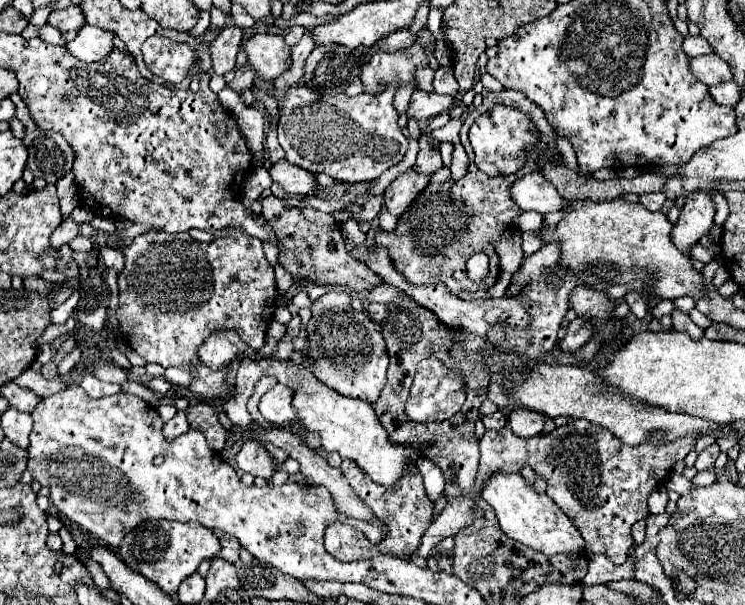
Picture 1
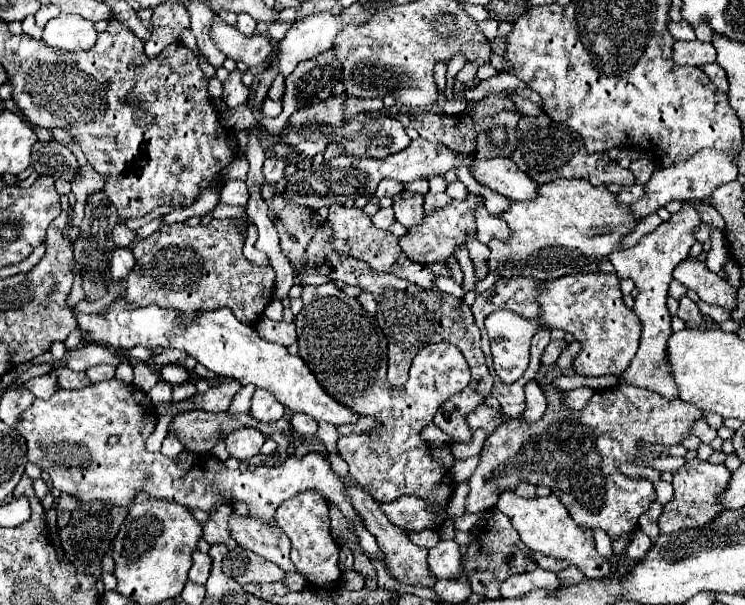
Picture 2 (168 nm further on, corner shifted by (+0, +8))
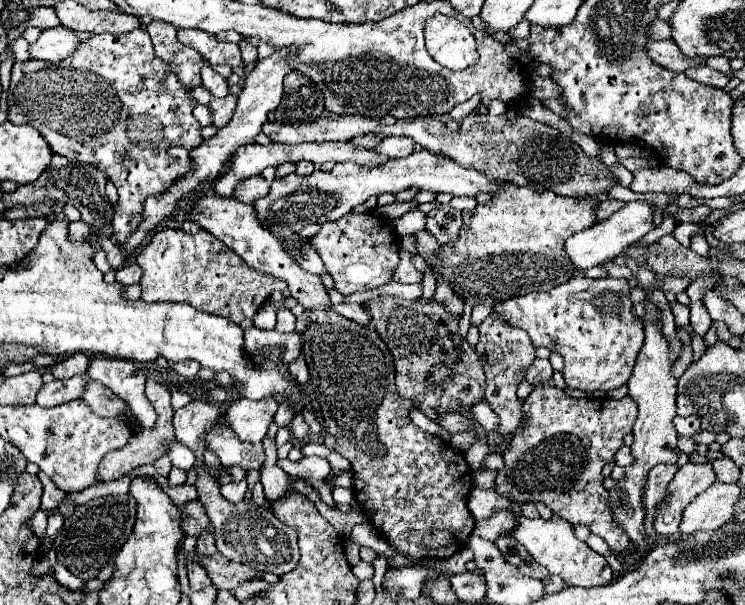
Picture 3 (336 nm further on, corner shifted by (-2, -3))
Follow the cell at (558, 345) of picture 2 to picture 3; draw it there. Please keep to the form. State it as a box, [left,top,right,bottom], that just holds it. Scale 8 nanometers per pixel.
[527,358,553,386]

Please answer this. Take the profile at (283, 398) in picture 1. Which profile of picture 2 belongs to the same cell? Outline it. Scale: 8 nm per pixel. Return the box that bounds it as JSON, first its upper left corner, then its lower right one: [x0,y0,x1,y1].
[249,389,285,423]

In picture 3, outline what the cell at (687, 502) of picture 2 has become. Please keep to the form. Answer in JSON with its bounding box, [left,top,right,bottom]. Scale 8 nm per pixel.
[655,464,717,536]

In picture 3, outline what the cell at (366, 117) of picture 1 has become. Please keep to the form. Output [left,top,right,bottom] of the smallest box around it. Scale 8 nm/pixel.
[373,136,413,158]

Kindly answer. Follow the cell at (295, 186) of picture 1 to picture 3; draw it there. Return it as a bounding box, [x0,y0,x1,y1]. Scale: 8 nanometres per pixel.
[235,176,271,204]

